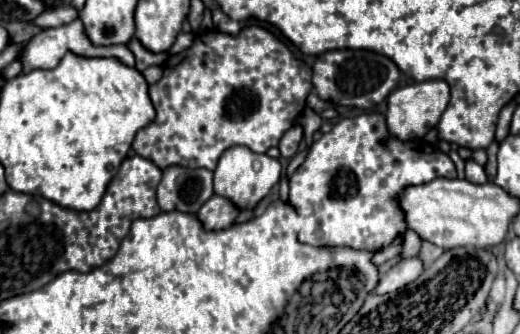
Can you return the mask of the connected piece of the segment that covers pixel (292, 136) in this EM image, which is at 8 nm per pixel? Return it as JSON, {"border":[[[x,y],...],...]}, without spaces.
{"border":[[[293,126],[293,128],[289,128],[289,130],[283,134],[281,142],[279,142],[281,156],[285,156],[285,158],[293,158],[295,152],[297,152],[297,148],[299,148],[301,138],[303,138],[303,128],[301,128],[301,126]]]}

